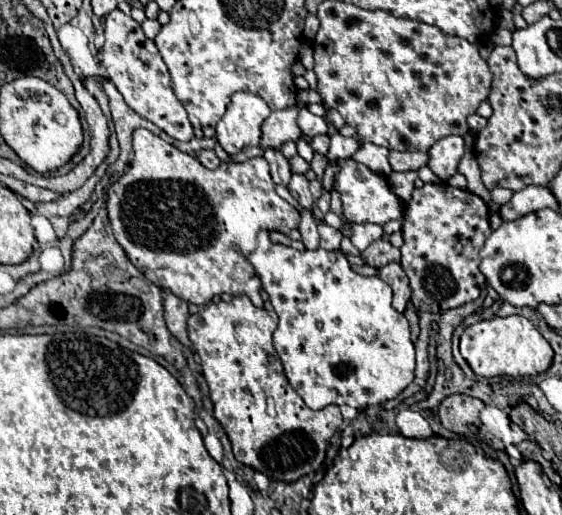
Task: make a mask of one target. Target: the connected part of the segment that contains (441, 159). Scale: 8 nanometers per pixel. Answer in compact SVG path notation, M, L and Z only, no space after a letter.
M449 135L447 139L439 139L439 143L429 149L429 169L441 181L447 181L451 175L457 173L457 165L463 157L463 151L463 137Z

